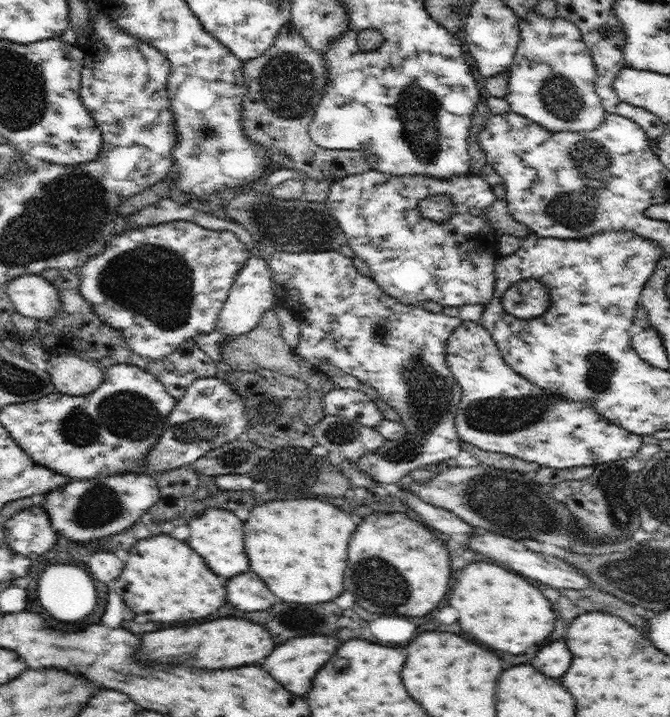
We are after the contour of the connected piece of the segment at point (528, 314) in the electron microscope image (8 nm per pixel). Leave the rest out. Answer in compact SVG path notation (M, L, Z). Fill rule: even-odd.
M523 279L515 283L518 294L512 304L512 314L518 318L536 318L542 316L550 306L551 294L544 282Z

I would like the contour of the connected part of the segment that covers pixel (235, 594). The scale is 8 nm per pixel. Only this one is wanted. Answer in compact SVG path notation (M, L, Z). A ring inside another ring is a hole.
M254 572L234 576L228 582L226 590L228 590L228 600L236 608L246 612L266 610L274 604L274 594L266 588L266 584Z

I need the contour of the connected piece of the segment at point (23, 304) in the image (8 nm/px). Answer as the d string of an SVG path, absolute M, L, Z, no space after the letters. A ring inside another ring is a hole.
M24 273L5 286L15 312L29 318L48 320L61 311L58 289L38 274Z

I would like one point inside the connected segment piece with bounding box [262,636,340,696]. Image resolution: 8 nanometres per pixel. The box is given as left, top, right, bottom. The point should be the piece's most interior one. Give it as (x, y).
(294, 664)

